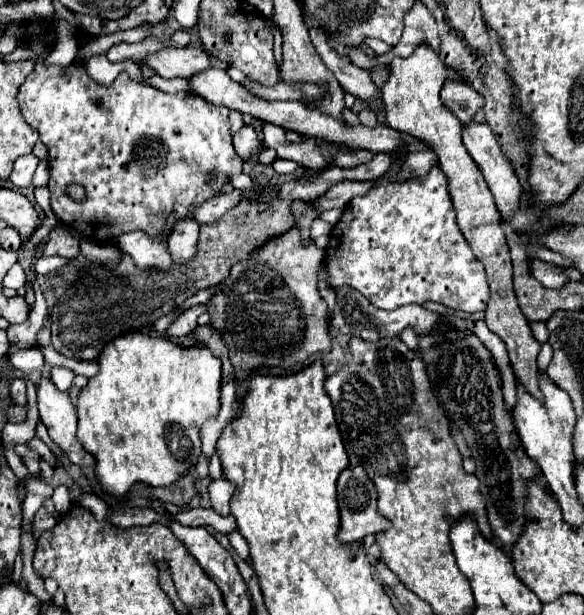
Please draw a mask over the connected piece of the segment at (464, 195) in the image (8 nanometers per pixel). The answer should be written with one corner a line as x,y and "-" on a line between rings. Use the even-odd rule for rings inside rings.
418,46
408,58
394,58
388,66
390,66
390,78
382,86
386,124
394,130
406,132
422,142
428,142
428,146
438,156
440,168
446,174
448,184
450,184
450,196
454,202
458,226
464,238
468,240
470,248
474,250
476,258
482,262
488,276
490,302
488,302
484,320
488,328
494,334
498,334
502,342
506,344
514,376
522,382
522,386
532,396
542,398
542,392
536,380
538,376
536,356
540,352
540,344
534,340
528,320
518,308
518,300
512,290
512,262
510,262
510,250
508,250
504,232
500,228
500,212
482,178
482,172
478,170
474,160
468,156
462,144
462,122
440,100
440,90
444,86
444,80
448,78
448,68
442,62
440,54
432,50
432,46

